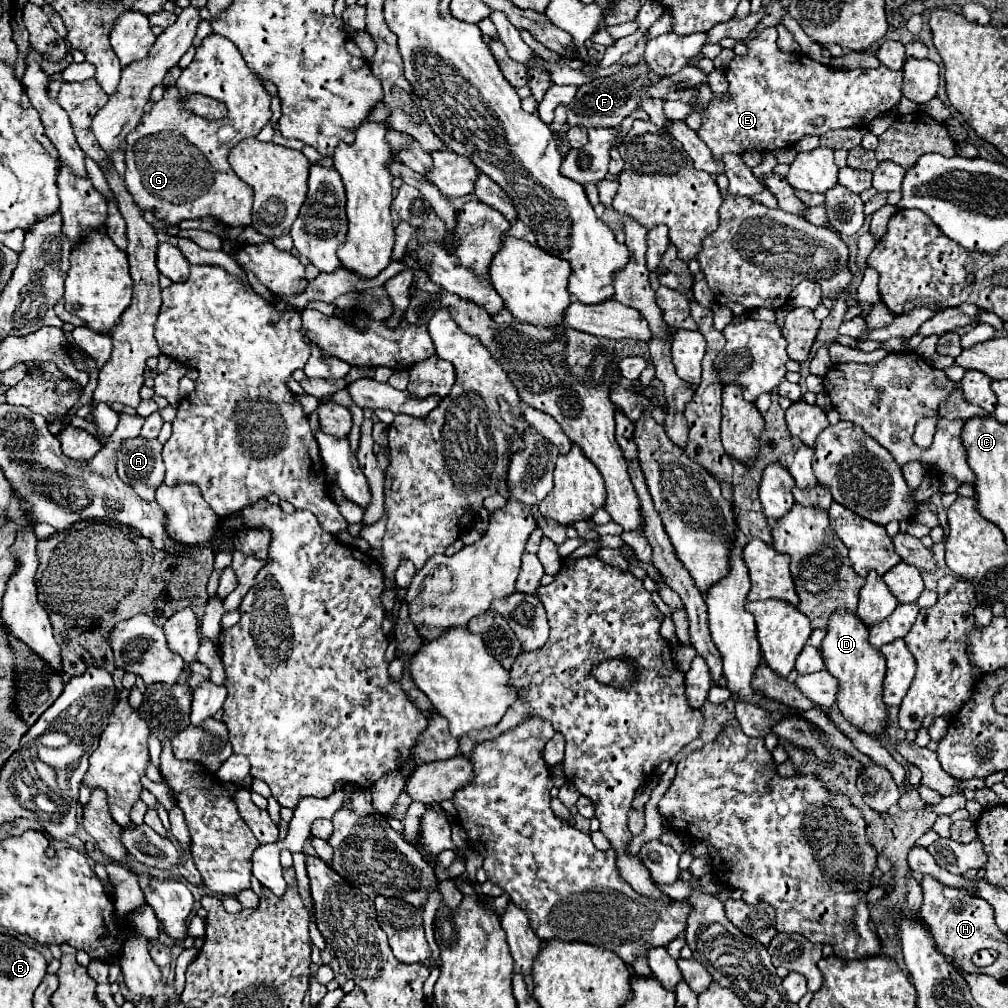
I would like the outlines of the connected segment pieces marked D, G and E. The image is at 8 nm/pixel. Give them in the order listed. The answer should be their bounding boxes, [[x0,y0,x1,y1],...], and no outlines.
[[820,608,888,738],[126,34,270,226],[698,26,902,160]]

